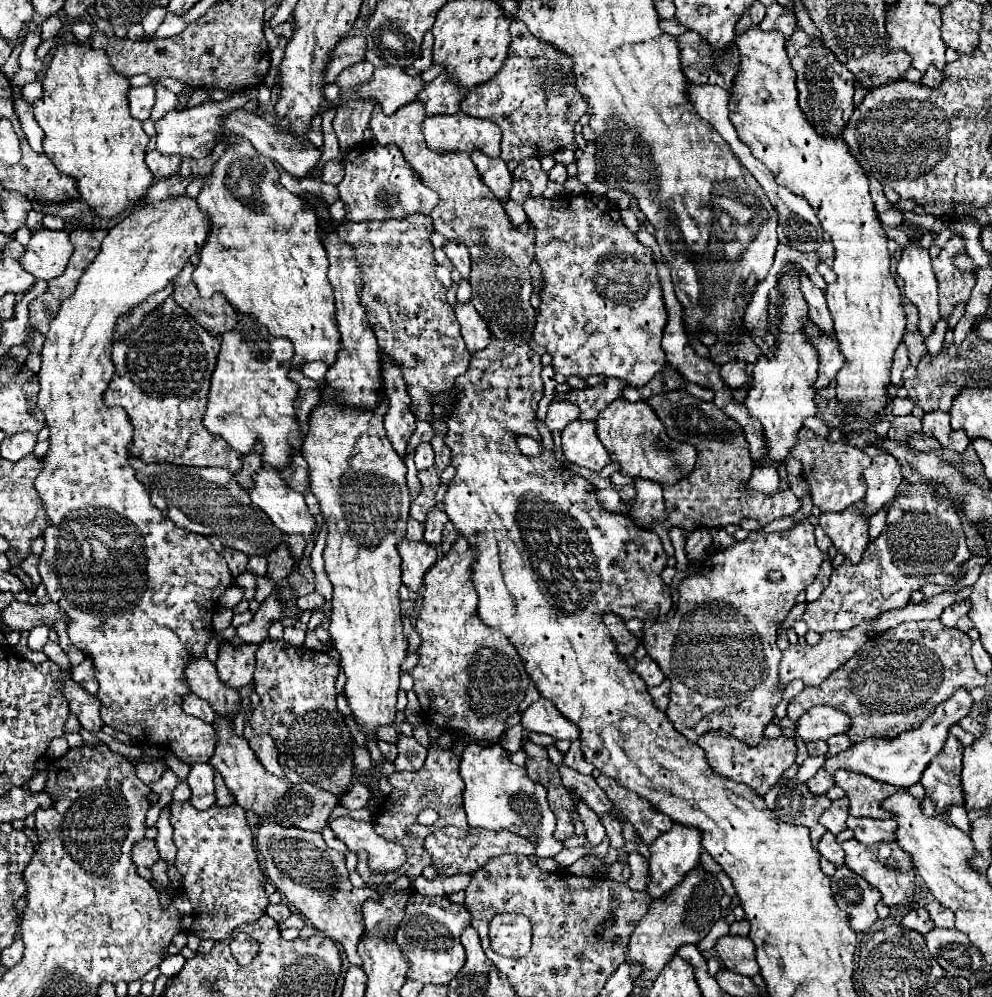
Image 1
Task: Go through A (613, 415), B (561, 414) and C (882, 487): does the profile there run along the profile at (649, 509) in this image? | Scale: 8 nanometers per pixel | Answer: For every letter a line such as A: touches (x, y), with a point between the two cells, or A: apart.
A: touches (648, 478)
B: apart
C: apart

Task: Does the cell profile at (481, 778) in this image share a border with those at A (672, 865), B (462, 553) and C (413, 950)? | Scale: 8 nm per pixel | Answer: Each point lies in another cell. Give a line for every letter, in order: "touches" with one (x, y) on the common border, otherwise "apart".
A: apart
B: touches (485, 742)
C: apart

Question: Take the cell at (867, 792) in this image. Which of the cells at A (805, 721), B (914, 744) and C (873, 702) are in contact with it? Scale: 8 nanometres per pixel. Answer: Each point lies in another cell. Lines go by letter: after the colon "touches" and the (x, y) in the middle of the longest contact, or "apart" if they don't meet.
A: apart
B: touches (865, 776)
C: apart

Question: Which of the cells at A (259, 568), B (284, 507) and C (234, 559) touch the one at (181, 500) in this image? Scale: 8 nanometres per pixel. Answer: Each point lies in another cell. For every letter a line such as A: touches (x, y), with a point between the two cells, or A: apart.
A: touches (258, 553)
B: touches (265, 514)
C: touches (237, 549)

